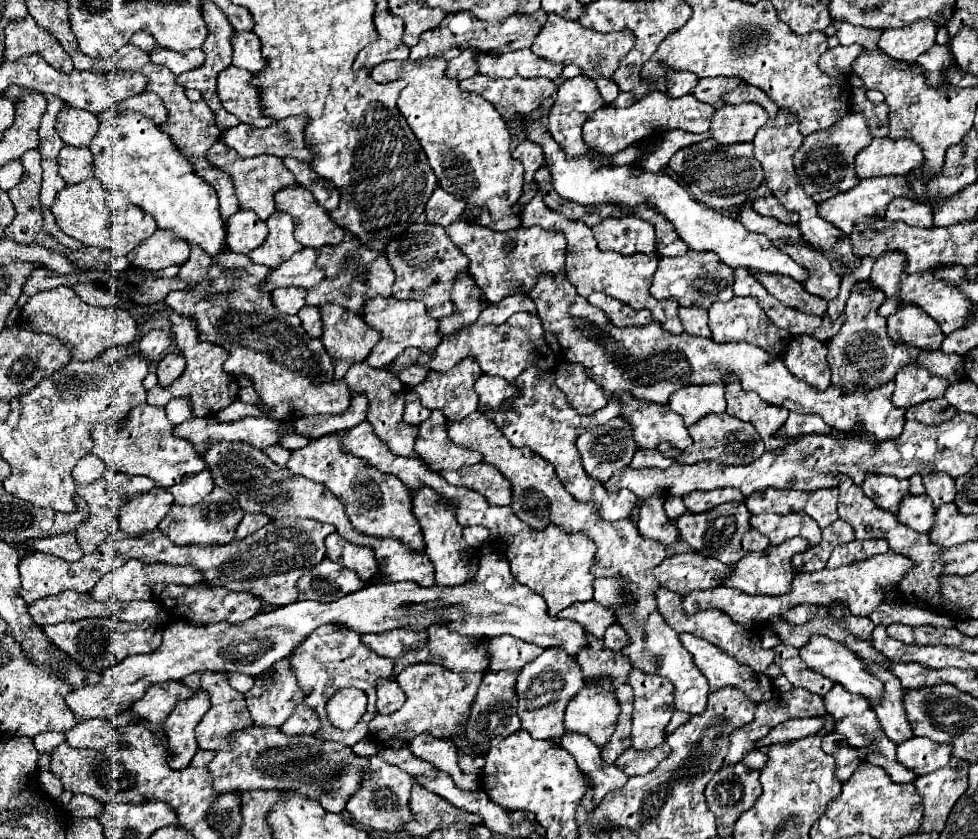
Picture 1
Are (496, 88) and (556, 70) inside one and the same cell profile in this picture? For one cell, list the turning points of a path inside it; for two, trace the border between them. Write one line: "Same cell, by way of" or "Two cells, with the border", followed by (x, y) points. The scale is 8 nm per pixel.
Two cells, with the border (479, 74), (487, 75), (491, 78), (510, 78), (520, 76), (527, 78), (545, 77), (554, 80)

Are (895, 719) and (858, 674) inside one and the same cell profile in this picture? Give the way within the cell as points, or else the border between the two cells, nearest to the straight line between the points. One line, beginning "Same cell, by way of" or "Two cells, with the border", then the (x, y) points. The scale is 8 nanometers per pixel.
Two cells, with the border (868, 667), (870, 673), (877, 675), (885, 682), (885, 698), (881, 704), (873, 707)

